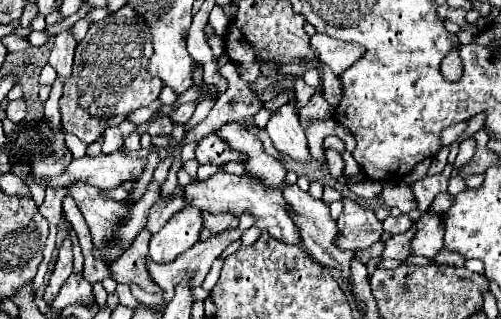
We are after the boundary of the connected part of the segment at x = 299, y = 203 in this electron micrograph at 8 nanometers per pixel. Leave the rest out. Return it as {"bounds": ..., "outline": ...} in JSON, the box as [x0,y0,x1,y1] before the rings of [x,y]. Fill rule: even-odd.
{"bounds":[284,185,354,293],"outline":[[[286,185],[284,187],[284,199],[290,205],[290,211],[296,219],[296,223],[300,223],[300,235],[302,235],[302,243],[306,247],[306,251],[320,263],[326,267],[334,267],[340,271],[342,279],[346,281],[350,293],[352,293],[352,283],[350,283],[350,261],[354,259],[354,251],[344,251],[336,245],[336,237],[338,237],[338,227],[336,221],[330,217],[328,205],[320,199],[312,199],[308,193],[300,191],[298,185]]]}

